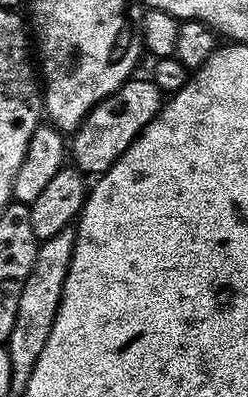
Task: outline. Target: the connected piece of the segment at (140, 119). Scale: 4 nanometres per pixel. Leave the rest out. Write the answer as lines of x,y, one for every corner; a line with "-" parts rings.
134,76
118,88
111,96
107,96
99,104
95,104
95,108
91,108
91,112
87,117
82,118
81,123
77,125
77,129
71,134
71,162
81,174
85,176
100,176
106,174
119,160
119,156
123,156
123,152
127,152
127,148
135,139
141,135
143,128
147,128
147,124
161,110
163,105
163,93
148,77
140,78

